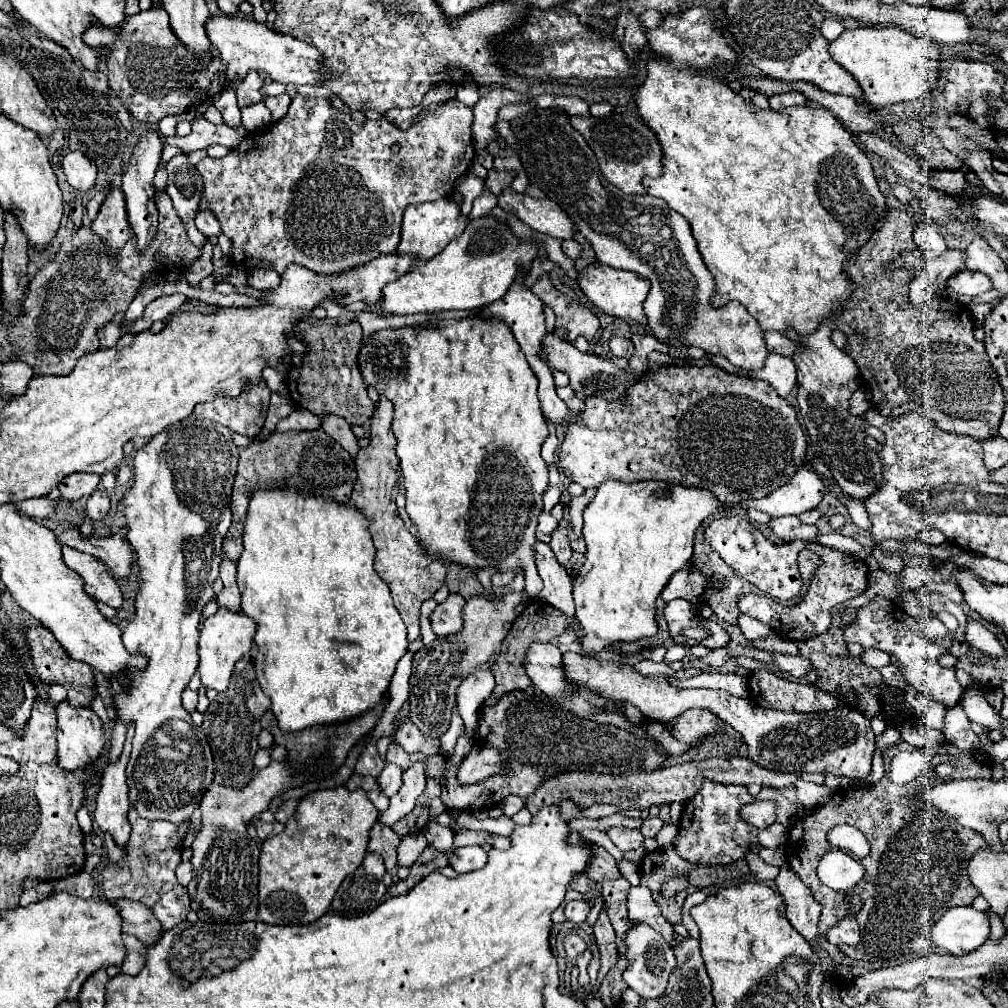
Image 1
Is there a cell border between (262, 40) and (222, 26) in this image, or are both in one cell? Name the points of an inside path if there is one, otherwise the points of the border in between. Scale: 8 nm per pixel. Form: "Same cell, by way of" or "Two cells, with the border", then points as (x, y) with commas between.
Same cell, by way of (240, 36)

